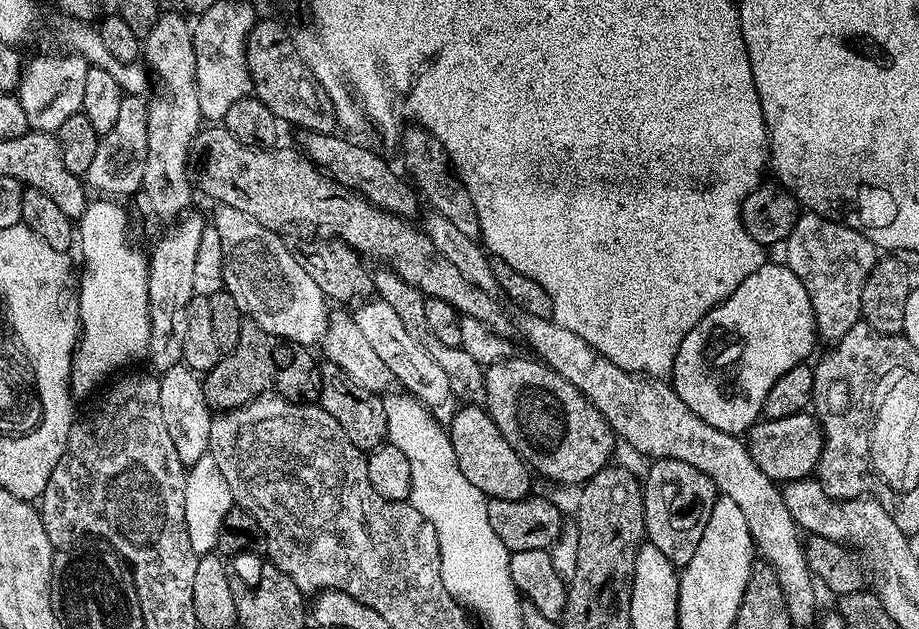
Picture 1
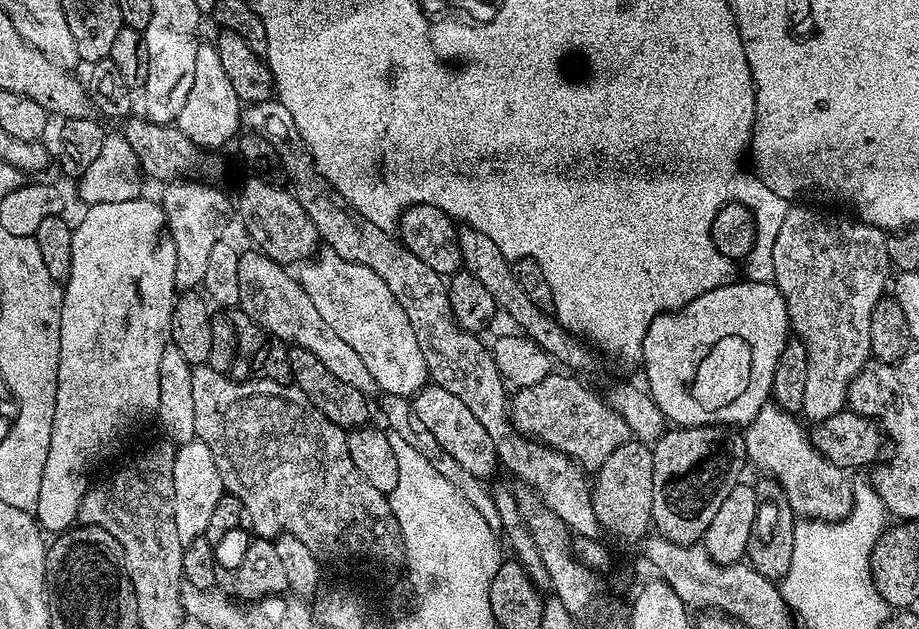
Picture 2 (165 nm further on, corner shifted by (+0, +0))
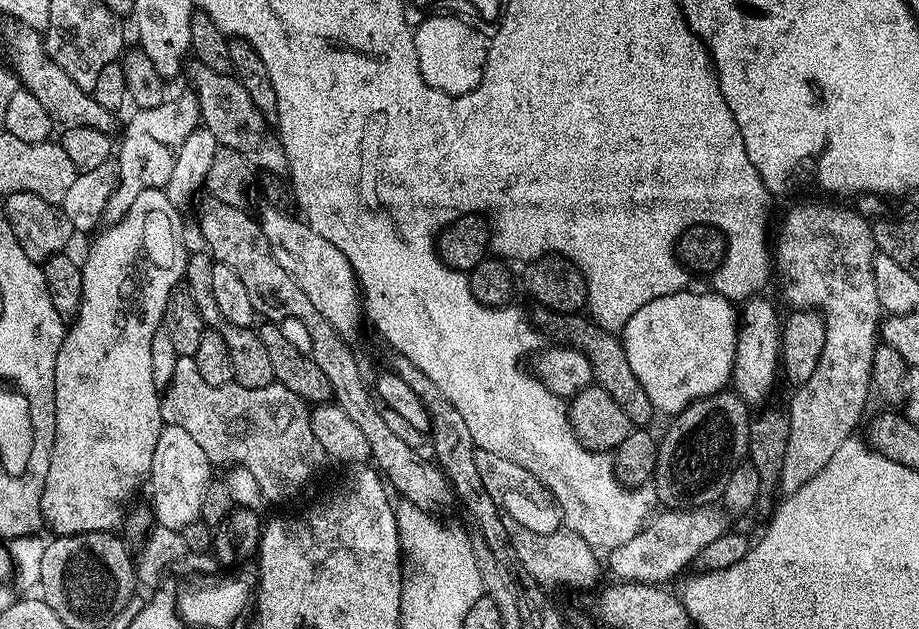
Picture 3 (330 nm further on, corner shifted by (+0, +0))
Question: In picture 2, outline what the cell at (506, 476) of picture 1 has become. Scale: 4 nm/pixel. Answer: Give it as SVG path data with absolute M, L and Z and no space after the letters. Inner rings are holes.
M429 383L416 393L411 406L435 447L441 448L450 458L454 458L455 462L474 478L483 482L490 481L491 476L498 471L494 442L482 422L459 399L454 398L447 390L440 389L438 385Z

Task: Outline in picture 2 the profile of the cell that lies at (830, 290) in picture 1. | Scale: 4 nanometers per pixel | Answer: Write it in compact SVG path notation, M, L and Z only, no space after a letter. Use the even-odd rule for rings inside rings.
M802 206L785 211L782 218L782 230L778 230L778 238L774 238L774 283L788 307L788 323L795 339L806 346L808 365L803 415L825 420L845 411L846 380L840 377L844 355L867 337L871 310L885 295L884 283L890 280L886 236L881 229L861 224L855 218L836 220Z

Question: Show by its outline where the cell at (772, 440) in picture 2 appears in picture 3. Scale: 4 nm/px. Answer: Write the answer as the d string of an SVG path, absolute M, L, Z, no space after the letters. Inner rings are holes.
M757 294L745 301L738 312L738 324L736 329L736 348L733 350L732 379L731 387L737 396L741 396L744 403L749 406L755 404L763 405L768 395L772 392L772 387L778 380L778 361L780 358L780 327L778 316L776 320L776 310L768 300L763 300L763 295Z

